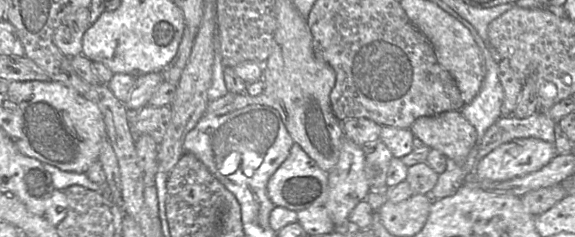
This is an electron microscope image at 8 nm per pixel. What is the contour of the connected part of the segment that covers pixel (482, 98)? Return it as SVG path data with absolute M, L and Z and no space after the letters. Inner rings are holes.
M463 17L463 22L470 28L471 34L480 48L484 63L485 75L481 88L473 100L460 110L462 116L472 125L476 132L476 145L468 155L468 174L473 172L476 160L477 145L481 142L486 130L501 117L504 92L498 78L499 63L496 62L476 29Z

